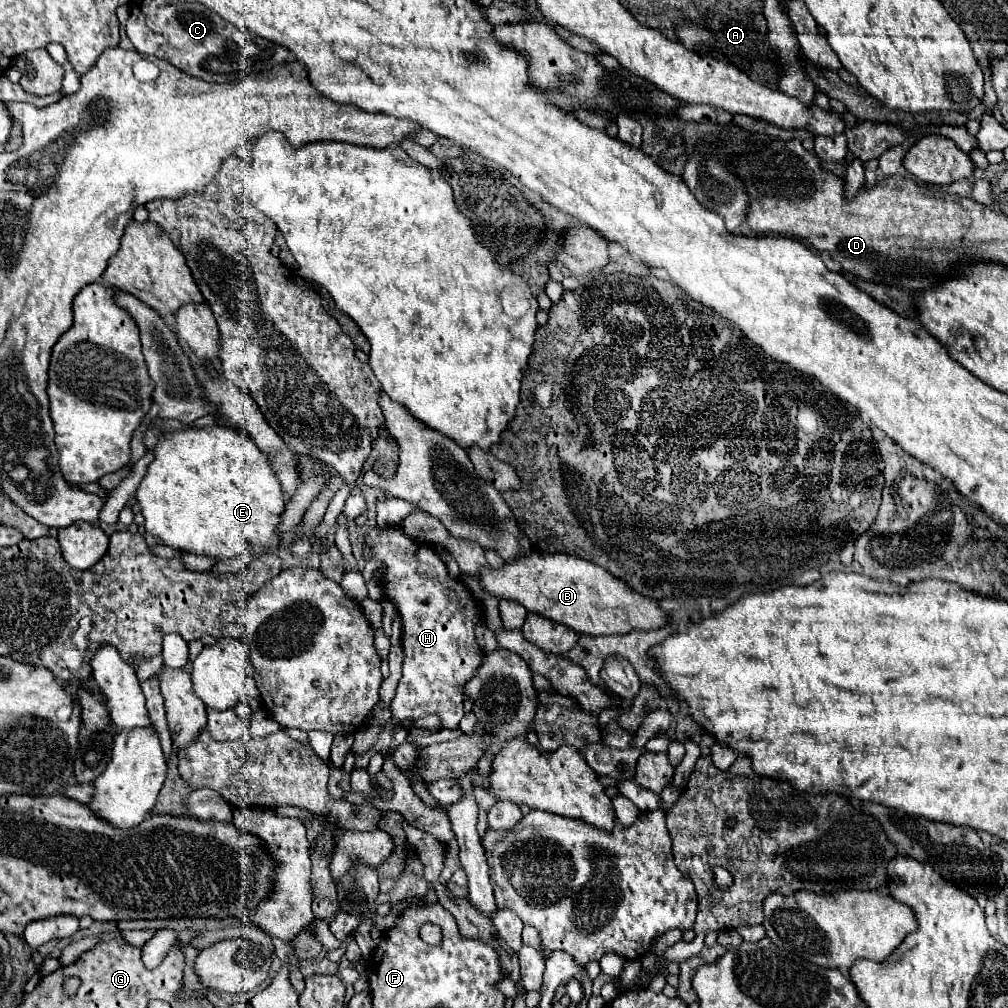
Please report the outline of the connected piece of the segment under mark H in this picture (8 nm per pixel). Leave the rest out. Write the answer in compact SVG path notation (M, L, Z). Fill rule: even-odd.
M374 525L374 527L370 527L370 529L366 531L366 537L364 537L364 539L366 539L364 557L370 557L370 555L372 555L372 557L378 557L378 559L380 559L380 563L382 563L382 567L384 567L380 583L382 583L384 591L392 597L392 603L394 603L394 607L398 609L398 613L400 613L400 617L402 617L402 623L404 623L404 625L402 625L404 663L402 663L402 677L400 677L400 683L398 683L396 695L394 695L394 699L392 699L392 703L390 703L392 719L398 721L398 723L402 723L402 721L406 721L406 719L420 719L420 717L424 717L424 715L438 715L438 717L440 717L440 723L442 723L444 729L456 729L458 723L460 723L460 719L464 717L464 695L462 695L462 685L474 675L474 671L476 671L478 665L482 663L482 649L480 649L480 645L476 643L476 637L474 637L474 627L480 623L478 603L474 601L474 597L472 597L472 593L470 593L470 589L468 589L466 585L460 585L456 579L452 579L452 577L448 575L448 569L446 569L444 561L440 559L440 555L438 555L438 553L422 553L424 543L418 543L418 541L410 539L410 537L402 531L402 527L378 527L378 525ZM368 545L374 545L374 549L370 551Z

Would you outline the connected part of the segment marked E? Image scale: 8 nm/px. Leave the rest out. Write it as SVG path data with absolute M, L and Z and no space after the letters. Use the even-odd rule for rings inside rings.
M226 425L164 431L150 453L154 459L136 489L138 505L146 517L144 527L150 535L160 537L172 549L210 555L218 561L238 557L244 551L262 555L268 547L278 547L276 527L284 511L284 495L270 461L250 439L250 433Z

